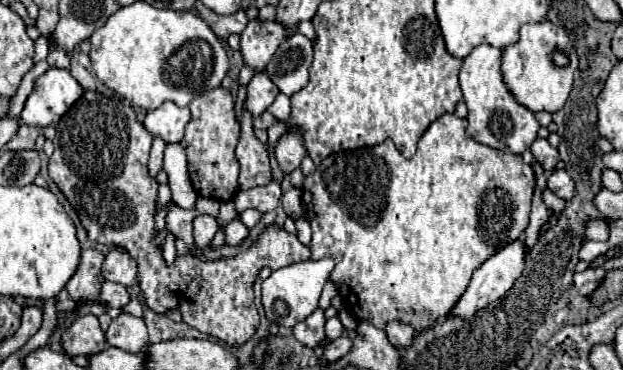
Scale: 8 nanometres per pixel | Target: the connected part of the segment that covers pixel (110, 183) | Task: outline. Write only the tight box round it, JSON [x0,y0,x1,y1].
[49,91,311,347]

